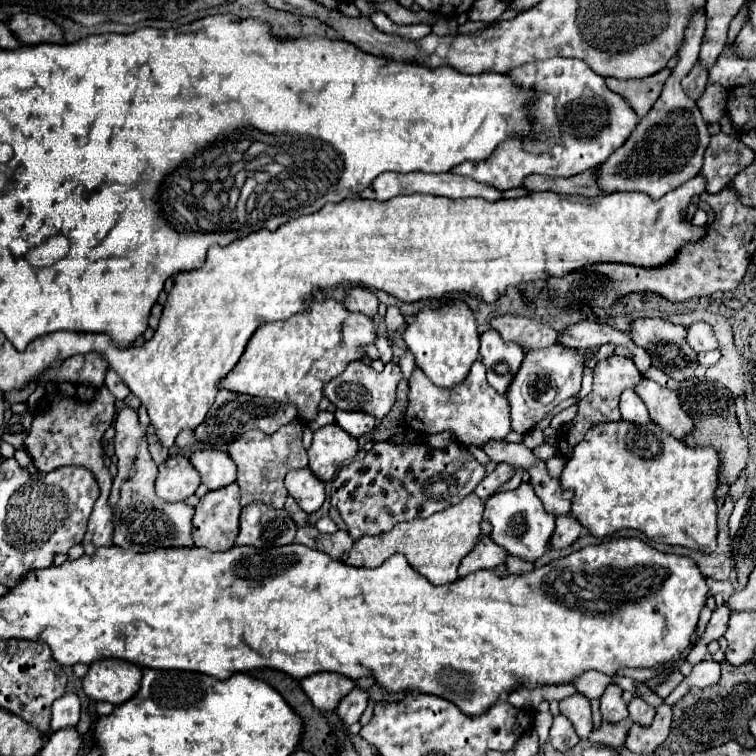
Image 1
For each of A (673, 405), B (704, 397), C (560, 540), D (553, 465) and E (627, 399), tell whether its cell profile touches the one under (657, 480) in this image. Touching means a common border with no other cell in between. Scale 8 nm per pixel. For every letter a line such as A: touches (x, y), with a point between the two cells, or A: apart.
A: touches (666, 431)
B: touches (710, 448)
C: touches (577, 520)
D: touches (564, 467)
E: touches (634, 423)

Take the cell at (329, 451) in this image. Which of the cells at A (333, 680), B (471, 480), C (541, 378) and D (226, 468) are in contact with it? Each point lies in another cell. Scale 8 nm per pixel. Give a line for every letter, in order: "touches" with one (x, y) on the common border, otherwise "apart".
A: apart
B: touches (342, 465)
C: apart
D: apart

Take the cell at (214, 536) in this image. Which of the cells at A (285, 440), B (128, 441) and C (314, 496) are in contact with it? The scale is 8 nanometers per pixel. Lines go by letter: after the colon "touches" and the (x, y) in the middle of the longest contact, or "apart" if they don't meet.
A: touches (240, 494)
B: touches (191, 527)
C: apart

